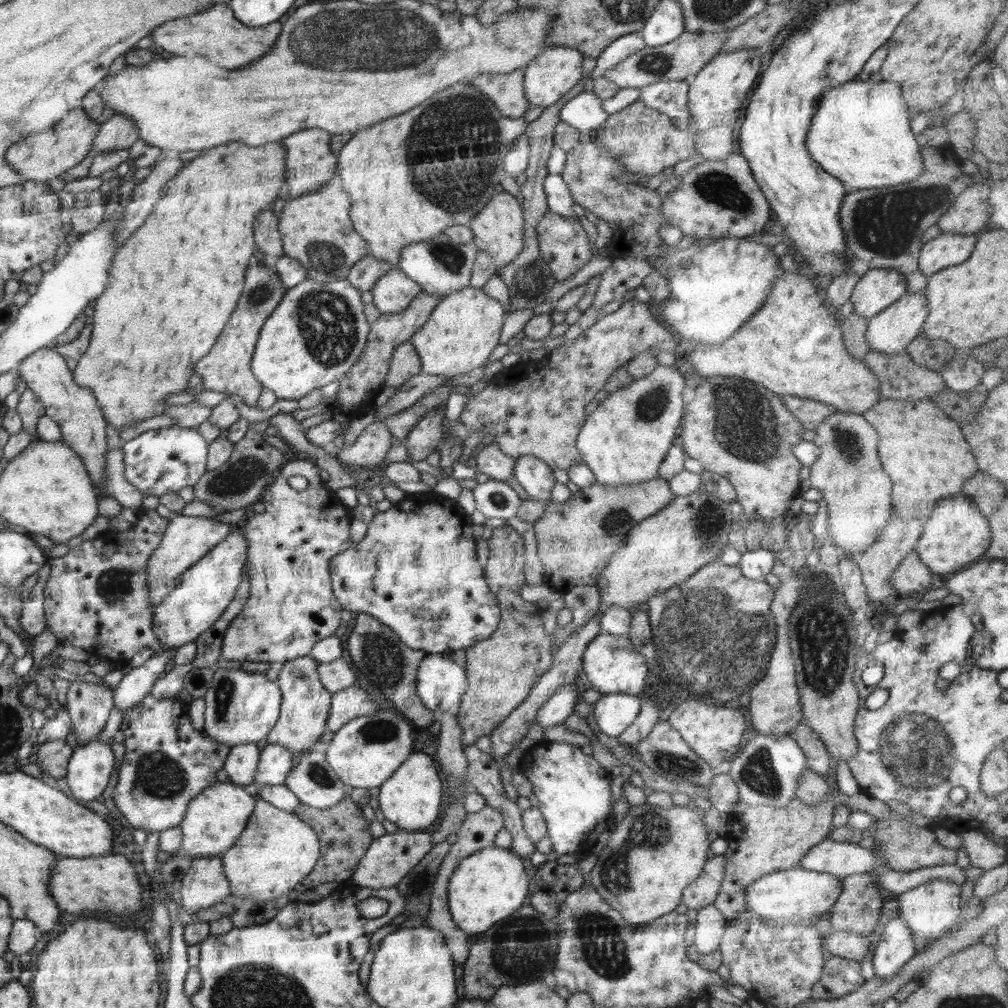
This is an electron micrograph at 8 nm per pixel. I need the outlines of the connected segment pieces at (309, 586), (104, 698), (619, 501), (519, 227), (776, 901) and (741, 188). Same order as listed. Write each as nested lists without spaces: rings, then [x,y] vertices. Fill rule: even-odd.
[[[292,455],[292,462],[286,462],[259,498],[264,502],[264,512],[247,519],[248,523],[244,526],[248,543],[245,572],[249,580],[249,597],[242,611],[234,617],[223,634],[221,657],[224,660],[284,664],[308,655],[317,642],[334,635],[340,626],[343,609],[332,590],[329,562],[354,544],[350,539],[352,514],[334,491],[325,489],[324,479],[312,459]],[[292,476],[307,478],[307,488],[296,490],[290,487],[288,480]]]
[[[85,678],[83,681],[72,681],[66,692],[66,704],[70,715],[71,727],[77,738],[78,746],[84,746],[100,734],[109,719],[111,710],[115,707],[113,691],[98,680]]]
[[[657,478],[638,485],[617,487],[595,482],[579,491],[572,491],[565,502],[550,502],[543,517],[533,522],[537,555],[545,574],[544,583],[562,594],[575,586],[597,584],[609,558],[622,548],[629,530],[661,511],[674,497],[669,481]]]
[[[499,189],[498,193],[468,223],[468,226],[473,232],[472,244],[476,245],[480,251],[488,252],[498,268],[513,261],[514,257],[522,250],[524,230],[523,210],[514,195],[505,190]]]
[[[796,866],[792,869],[782,869],[758,878],[750,888],[747,888],[745,903],[750,912],[762,918],[790,918],[790,916],[820,916],[831,910],[844,886],[843,878],[828,873],[806,871]]]
[[[732,153],[722,160],[705,160],[681,176],[675,190],[668,194],[661,206],[669,224],[680,228],[682,234],[699,238],[732,237],[744,239],[748,235],[761,234],[763,227],[770,220],[771,206],[754,180],[748,161],[741,154]]]

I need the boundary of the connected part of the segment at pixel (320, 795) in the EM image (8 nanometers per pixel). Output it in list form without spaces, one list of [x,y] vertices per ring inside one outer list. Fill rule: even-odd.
[[[318,744],[304,754],[286,777],[286,785],[299,801],[314,808],[336,806],[352,787],[344,784],[325,759],[326,744]]]

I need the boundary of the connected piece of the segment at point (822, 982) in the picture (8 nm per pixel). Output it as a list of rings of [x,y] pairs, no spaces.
[[[833,956],[825,962],[820,980],[812,986],[810,999],[835,999],[854,992],[862,983],[860,962]]]

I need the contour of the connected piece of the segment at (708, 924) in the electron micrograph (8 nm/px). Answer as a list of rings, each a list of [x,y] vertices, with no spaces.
[[[713,904],[697,912],[696,923],[692,925],[696,928],[692,945],[698,953],[708,954],[718,949],[727,921]]]

